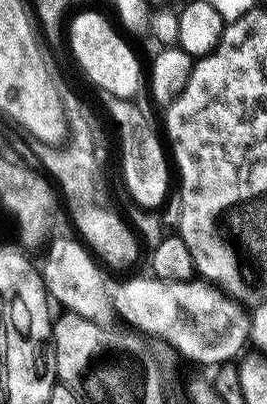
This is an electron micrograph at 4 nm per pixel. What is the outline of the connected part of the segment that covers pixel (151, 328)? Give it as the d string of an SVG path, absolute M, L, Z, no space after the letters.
M151 275L125 276L120 279L120 289L116 289L116 304L112 309L115 315L120 316L117 318L123 324L133 327L137 333L147 335L149 338L161 337L170 348L177 349L186 360L197 361L200 365L219 367L225 363L235 362L245 352L244 344L248 341L248 317L244 314L247 313L245 306L229 299L220 289L203 279L163 281Z

